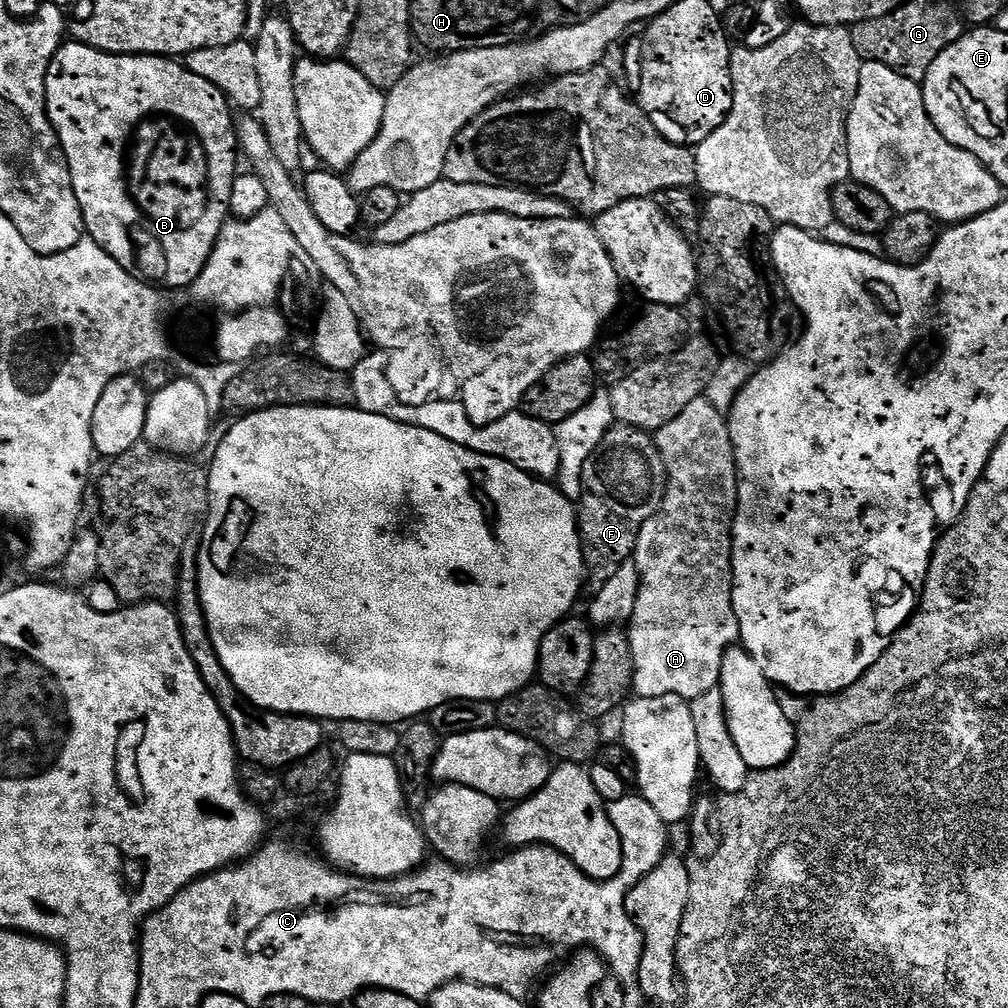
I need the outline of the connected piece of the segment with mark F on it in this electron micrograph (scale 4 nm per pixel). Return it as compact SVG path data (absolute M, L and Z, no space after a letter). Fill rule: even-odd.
M613 424L594 454L590 454L580 475L581 489L604 488L604 496L592 492L578 504L580 547L584 549L586 580L593 584L593 589L603 588L606 581L633 559L638 534L660 509L667 485L668 468L653 433L629 424Z

